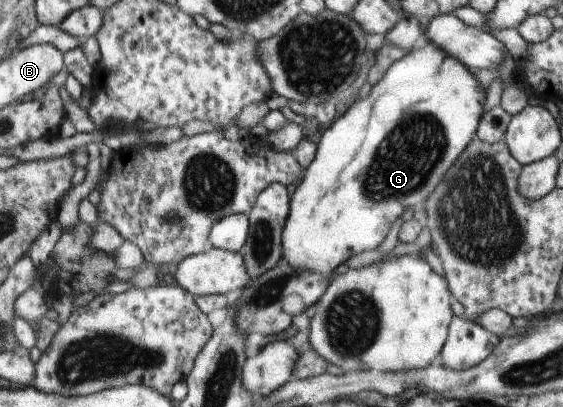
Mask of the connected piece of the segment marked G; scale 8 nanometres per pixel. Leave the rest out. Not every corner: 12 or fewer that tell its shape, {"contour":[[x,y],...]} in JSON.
{"contour":[[426,38],[324,130],[282,262],[382,246],[475,138],[485,88]]}

